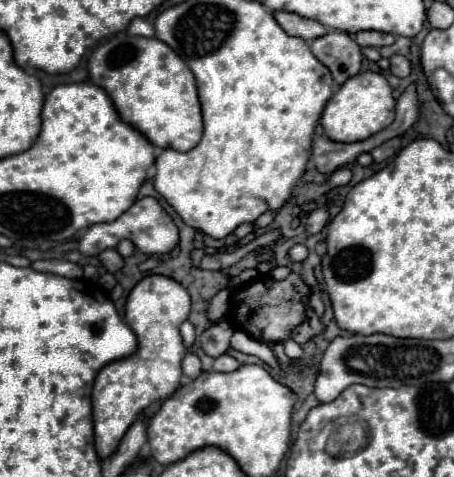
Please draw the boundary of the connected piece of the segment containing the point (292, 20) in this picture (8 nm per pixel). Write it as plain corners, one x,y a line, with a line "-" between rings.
274,12
274,18
286,34
292,34
292,36
298,36
304,40
314,40
314,38
320,38
326,34
326,28
320,22
302,18
292,12

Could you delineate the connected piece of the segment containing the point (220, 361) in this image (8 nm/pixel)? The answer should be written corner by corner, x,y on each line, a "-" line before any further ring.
222,354
222,356
218,356
218,358
214,360
214,370
216,370
216,372
232,372
232,370
236,370
236,368
240,368
238,360
232,358
232,356
228,356
228,354

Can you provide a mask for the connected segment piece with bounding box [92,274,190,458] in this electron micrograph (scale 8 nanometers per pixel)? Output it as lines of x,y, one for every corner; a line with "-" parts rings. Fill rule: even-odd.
150,274
144,276
126,298
124,320
134,330
138,338
136,354
114,360
106,364
94,382
92,388
92,418
94,418
94,436
96,452
100,458
110,456
128,426
140,416
140,412
156,402
158,398
168,398
180,386
182,368
180,362
186,354
180,336
180,324
190,314
190,294
188,290
168,276

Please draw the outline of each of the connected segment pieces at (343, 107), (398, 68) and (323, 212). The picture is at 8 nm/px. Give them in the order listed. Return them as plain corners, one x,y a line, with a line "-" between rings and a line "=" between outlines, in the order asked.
360,72
328,100
326,110
326,136
336,142
358,142
388,128
394,122
394,96
392,86
380,72
=
396,54
390,58
390,72
398,78
406,78
406,76
410,76
410,62
404,56
=
324,206
320,210
314,210
308,216
308,226
306,228
308,228
310,234
316,234
316,232
320,232
328,224
328,220
330,220
330,212
328,212
328,206

